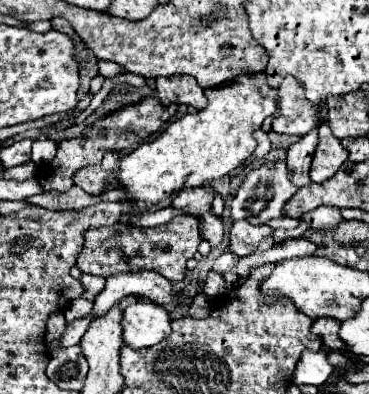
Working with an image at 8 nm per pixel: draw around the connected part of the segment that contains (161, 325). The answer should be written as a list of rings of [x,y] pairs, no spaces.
[[[132,303],[122,311],[122,339],[134,349],[152,347],[170,335],[168,311],[154,303]]]

